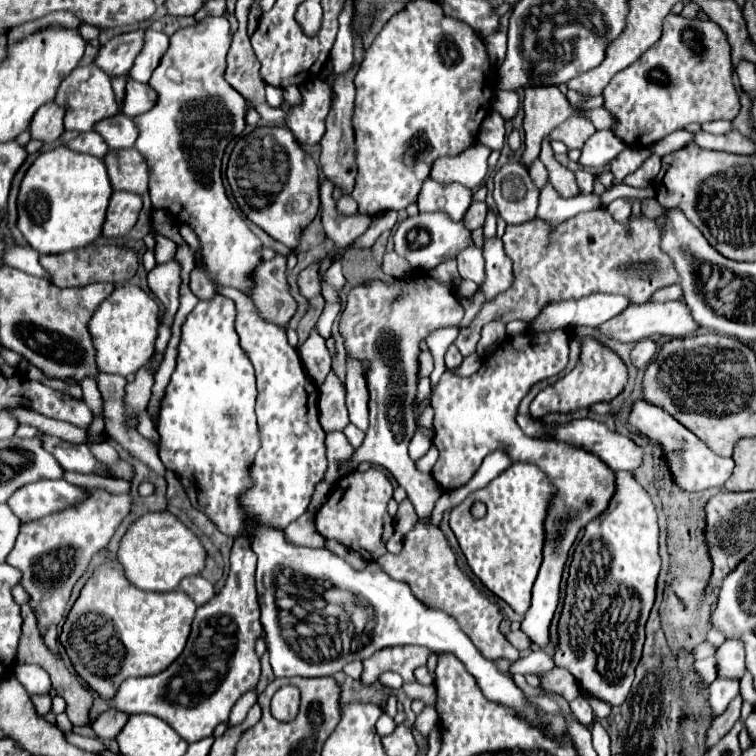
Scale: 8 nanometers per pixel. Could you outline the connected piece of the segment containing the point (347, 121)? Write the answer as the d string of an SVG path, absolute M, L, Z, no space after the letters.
M356 36L354 38L354 56L356 56L356 66L354 70L350 70L348 74L344 76L336 76L334 82L332 82L332 90L334 90L334 102L332 102L332 110L326 118L326 134L324 138L320 140L320 148L322 148L322 154L320 154L320 166L322 166L322 172L324 176L344 188L346 194L352 194L352 188L354 188L354 180L356 180L356 162L354 162L354 126L352 126L352 116L354 116L354 74L358 72L358 66L362 62L362 56L364 56L364 50L362 50L362 40Z

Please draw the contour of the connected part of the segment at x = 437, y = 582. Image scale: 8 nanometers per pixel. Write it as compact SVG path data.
M422 522L416 524L412 532L404 538L404 550L396 554L384 554L378 564L386 570L388 576L394 580L406 582L416 598L420 598L430 608L444 610L452 618L458 620L460 628L468 634L468 638L474 642L474 646L480 650L480 654L488 660L510 660L516 662L520 658L518 650L508 644L504 634L498 630L502 622L502 614L498 605L491 601L487 595L474 586L472 580L456 566L456 558L447 543L444 534L438 528L424 526Z

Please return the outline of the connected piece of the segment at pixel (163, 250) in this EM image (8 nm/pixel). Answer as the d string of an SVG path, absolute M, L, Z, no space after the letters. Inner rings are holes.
M152 219L150 220L150 233L154 235L156 240L156 248L154 248L154 252L156 252L156 262L158 264L162 264L162 262L168 262L168 260L172 260L174 258L174 242L172 240L168 240L168 238L164 238L164 236L160 236L153 226Z

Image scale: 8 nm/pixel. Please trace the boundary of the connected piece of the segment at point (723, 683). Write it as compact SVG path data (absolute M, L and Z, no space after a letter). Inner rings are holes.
M716 678L710 684L710 704L712 704L712 716L720 716L728 702L738 694L740 682L730 680L730 678Z

